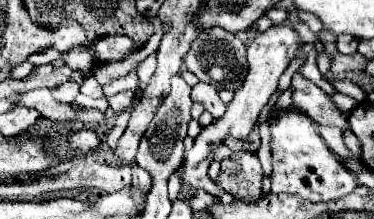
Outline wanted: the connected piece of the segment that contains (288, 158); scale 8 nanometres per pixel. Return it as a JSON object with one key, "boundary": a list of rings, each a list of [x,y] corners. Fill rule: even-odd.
{"boundary":[[[283,111],[277,121],[271,117],[271,147],[273,147],[273,193],[293,193],[307,201],[331,201],[349,195],[357,187],[357,177],[339,157],[327,147],[319,135],[319,125],[303,113]]]}

